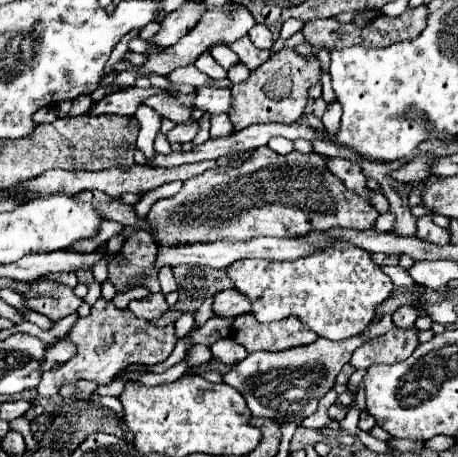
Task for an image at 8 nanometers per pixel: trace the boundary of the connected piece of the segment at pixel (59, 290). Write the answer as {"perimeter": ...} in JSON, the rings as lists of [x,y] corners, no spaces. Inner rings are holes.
{"perimeter":[[[34,279],[28,283],[30,289],[24,293],[24,305],[36,313],[46,315],[52,321],[58,321],[70,313],[76,313],[82,301],[74,291],[58,281]],[[36,291],[36,297],[34,297]]]}

